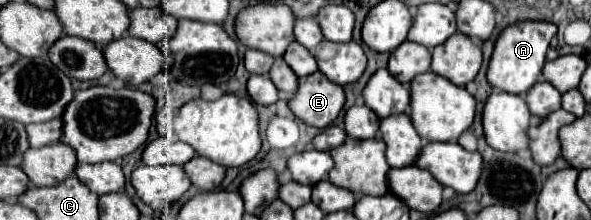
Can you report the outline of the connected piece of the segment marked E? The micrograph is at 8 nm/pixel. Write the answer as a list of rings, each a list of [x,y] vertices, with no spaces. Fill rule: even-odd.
[[[320,71],[300,77],[298,91],[294,99],[288,101],[292,113],[300,117],[306,125],[324,129],[328,127],[346,103],[344,89],[336,83],[330,83]]]

